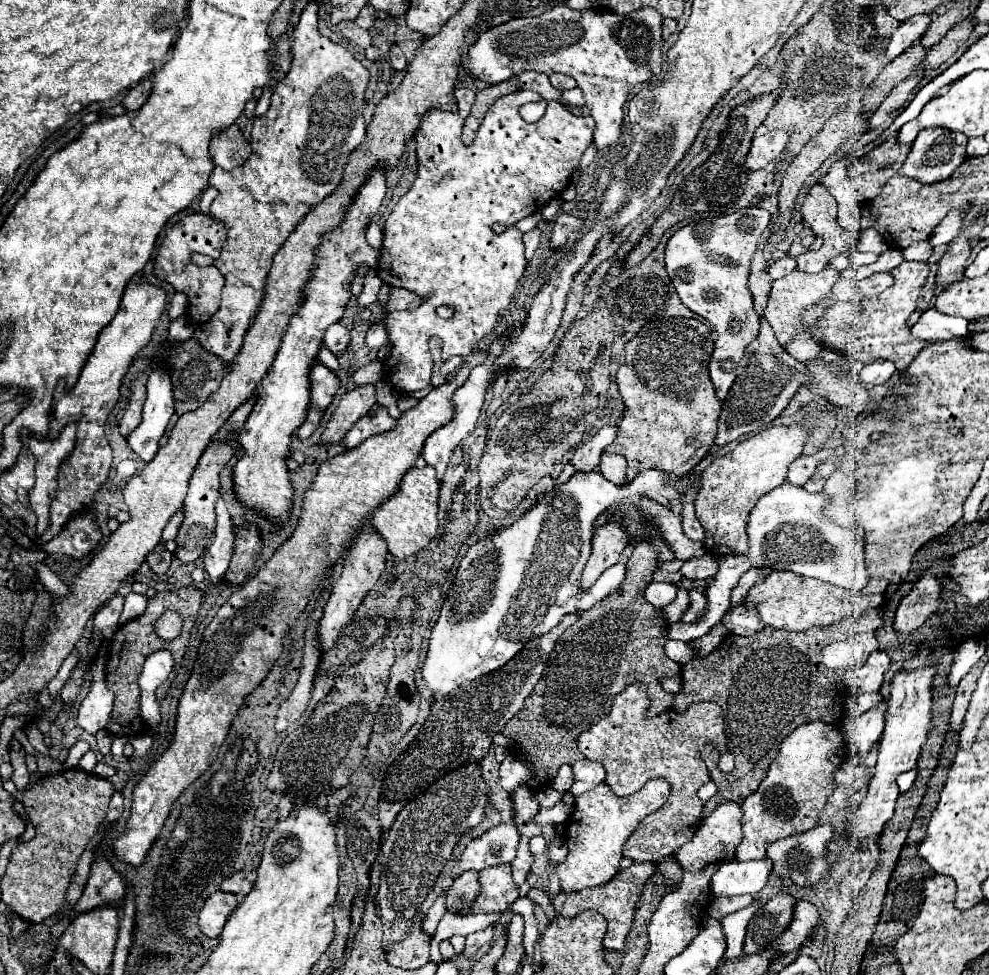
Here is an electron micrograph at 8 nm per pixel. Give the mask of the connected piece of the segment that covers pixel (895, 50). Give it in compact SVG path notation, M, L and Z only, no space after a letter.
M917 14L913 18L909 18L907 22L903 22L891 36L889 44L887 44L887 60L895 60L897 54L905 52L907 48L911 48L919 38L921 34L927 30L931 22L931 16L925 16L925 14Z

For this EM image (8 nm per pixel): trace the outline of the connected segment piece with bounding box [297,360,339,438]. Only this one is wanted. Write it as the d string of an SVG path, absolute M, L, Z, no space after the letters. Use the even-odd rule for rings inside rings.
M315 360L315 364L311 366L311 402L305 422L297 428L299 438L309 438L313 434L337 388L339 388L339 380L335 372L323 366L319 360Z

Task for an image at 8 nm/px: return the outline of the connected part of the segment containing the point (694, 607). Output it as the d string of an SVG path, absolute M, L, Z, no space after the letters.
M689 591L690 605L686 612L683 612L683 622L693 622L697 620L697 616L702 616L707 607L707 600L704 593L697 591Z

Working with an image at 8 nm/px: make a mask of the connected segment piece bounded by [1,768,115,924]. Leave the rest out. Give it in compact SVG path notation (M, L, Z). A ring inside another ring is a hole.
M69 768L53 776L41 776L39 782L23 794L23 806L35 826L35 838L13 850L1 880L1 900L25 922L39 924L67 904L67 892L79 856L105 818L113 790L115 786L107 778Z

